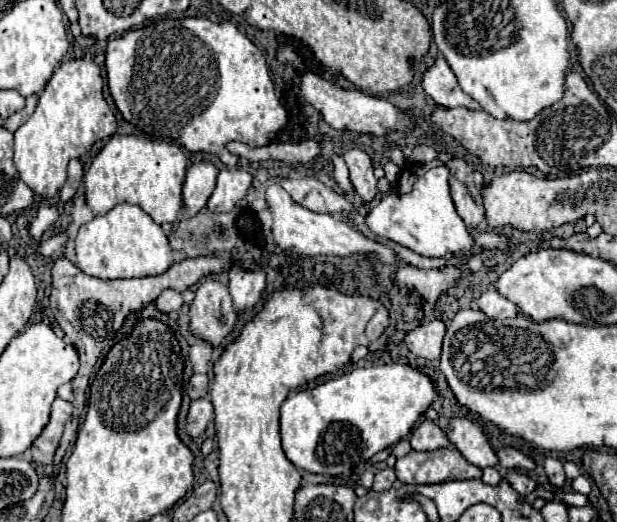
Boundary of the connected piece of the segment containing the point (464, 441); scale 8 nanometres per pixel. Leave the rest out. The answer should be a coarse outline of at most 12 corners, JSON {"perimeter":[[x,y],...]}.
{"perimeter":[[457,416],[451,444],[479,468],[499,464],[479,422]]}

